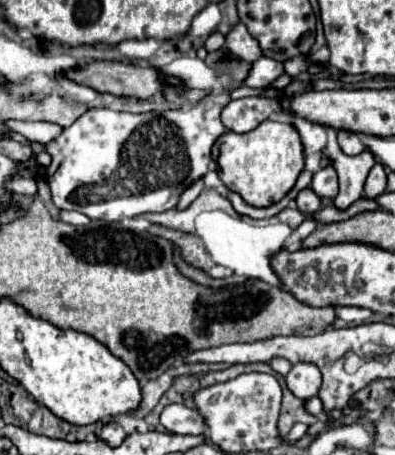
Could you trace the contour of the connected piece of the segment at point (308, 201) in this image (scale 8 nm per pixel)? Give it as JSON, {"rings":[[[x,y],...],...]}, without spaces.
{"rings":[[[304,188],[296,196],[296,204],[298,204],[298,210],[300,212],[314,214],[320,208],[320,198],[316,196],[316,192],[312,188]]]}

